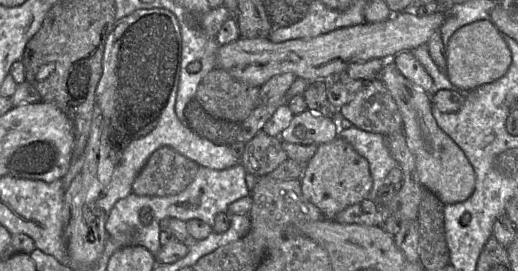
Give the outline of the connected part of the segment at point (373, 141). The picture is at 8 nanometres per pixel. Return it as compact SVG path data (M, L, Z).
M355 126L340 130L338 136L351 144L368 161L373 181L368 199L375 202L379 189L387 182L388 173L398 166L390 154L386 137Z

